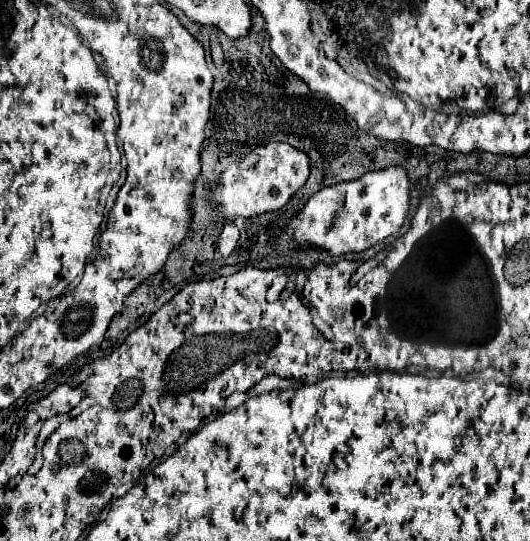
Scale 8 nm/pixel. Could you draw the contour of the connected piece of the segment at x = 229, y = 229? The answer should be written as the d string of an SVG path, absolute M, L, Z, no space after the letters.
M227 223L219 235L219 241L217 241L217 251L223 255L223 257L229 257L233 251L235 251L235 245L239 241L239 235L241 231L233 225L233 223Z

